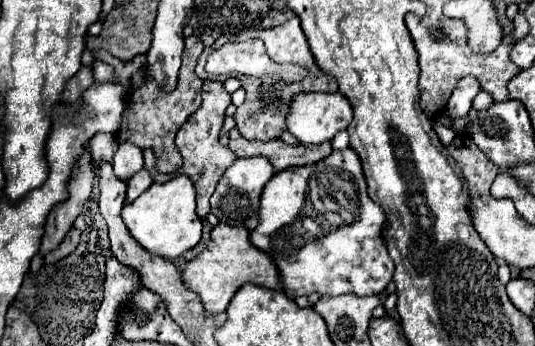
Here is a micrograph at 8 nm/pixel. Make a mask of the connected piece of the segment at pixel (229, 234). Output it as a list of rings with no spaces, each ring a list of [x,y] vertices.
[[[222,222],[212,228],[210,244],[206,246],[206,250],[202,250],[202,254],[198,254],[194,260],[186,262],[186,266],[182,268],[182,282],[186,284],[186,288],[200,296],[206,312],[210,314],[224,312],[236,290],[246,282],[264,288],[282,288],[276,266],[272,264],[268,254],[250,244],[248,230],[242,226],[226,226]]]

